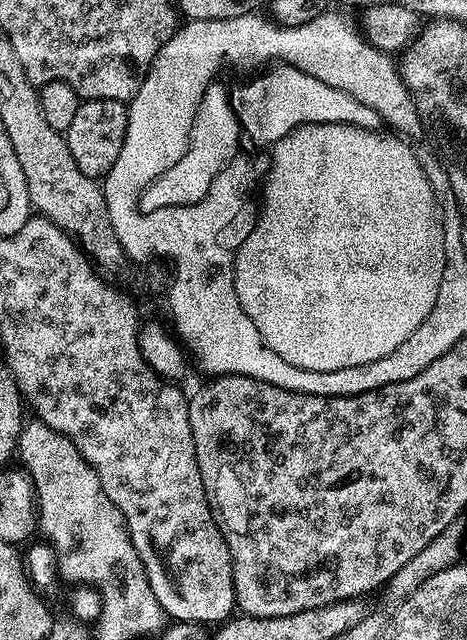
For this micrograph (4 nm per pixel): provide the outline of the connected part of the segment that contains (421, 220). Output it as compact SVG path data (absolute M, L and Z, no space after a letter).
M305 123L303 127L284 136L279 143L273 144L262 212L234 255L234 284L240 309L248 313L248 318L252 320L252 325L256 325L260 337L264 337L268 349L272 349L272 353L280 353L288 365L317 371L348 369L348 365L368 365L392 353L396 345L404 345L404 341L408 341L408 337L420 329L420 321L432 313L432 305L436 305L436 293L440 293L440 277L444 277L446 260L438 198L426 177L423 162L410 149L411 144L393 134L378 134L382 133L365 127L352 127L347 123Z

